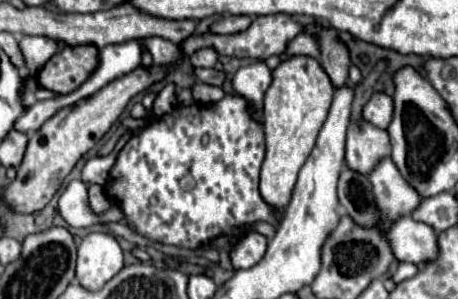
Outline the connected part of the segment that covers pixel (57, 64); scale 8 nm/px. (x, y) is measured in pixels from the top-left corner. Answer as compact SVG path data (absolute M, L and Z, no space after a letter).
M65 45L55 53L47 65L39 71L39 85L51 89L53 93L71 93L81 83L89 79L99 63L99 49L93 45Z

